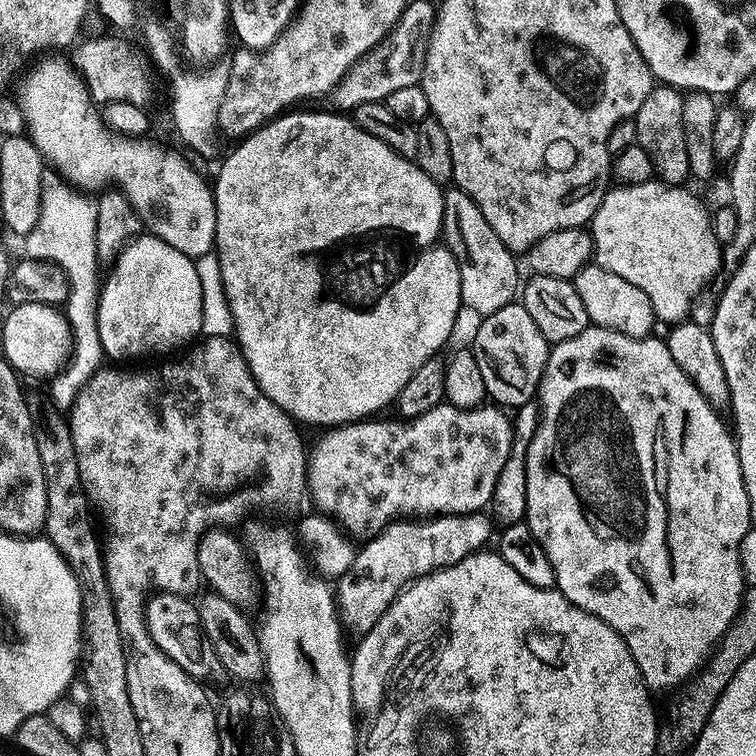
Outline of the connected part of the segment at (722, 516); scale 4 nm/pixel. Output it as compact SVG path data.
M589 326L578 334L574 334L574 338L566 338L562 342L551 345L548 353L548 361L544 367L544 373L540 379L538 389L540 421L526 454L526 510L524 511L524 515L529 530L532 531L533 538L540 544L542 550L545 551L546 558L549 560L550 566L553 567L553 572L556 575L555 587L560 593L574 606L578 606L582 610L586 610L590 614L602 618L602 622L610 625L624 639L626 646L630 650L630 654L634 654L634 662L638 666L642 678L648 684L649 689L668 688L667 690L670 690L693 675L701 667L701 664L708 658L712 649L719 643L721 637L724 636L728 627L734 622L737 613L740 612L740 604L744 600L744 593L746 591L744 575L740 566L740 547L742 546L742 538L746 538L746 534L753 527L754 522L750 518L750 498L746 494L746 486L742 478L740 455L736 453L736 445L733 437L730 435L729 427L727 430L723 422L720 421L719 416L721 415L717 412L717 409L706 402L706 398L700 393L698 386L692 379L686 374L682 374L682 369L678 367L678 362L674 362L674 357L670 355L667 343L663 339L656 339L657 337L655 335L651 335L639 340L638 338L630 338L626 334L618 334L609 328Z

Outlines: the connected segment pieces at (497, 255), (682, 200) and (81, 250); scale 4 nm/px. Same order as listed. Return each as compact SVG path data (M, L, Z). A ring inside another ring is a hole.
M455 186L444 192L444 226L442 229L442 244L449 252L454 254L458 262L460 275L460 302L465 309L477 312L477 317L483 318L494 314L494 310L502 310L502 306L513 303L517 299L518 289L522 284L522 274L516 268L517 257L494 234L490 222L486 222L482 210L474 206L474 198L470 198L464 191Z
M655 179L647 180L645 184L631 184L625 186L616 186L609 190L604 201L598 206L598 210L592 215L590 221L590 231L592 233L592 251L594 253L595 263L603 266L606 270L610 270L610 274L618 274L622 278L626 278L626 282L638 286L638 290L646 293L646 298L650 298L650 306L654 306L654 314L657 321L663 322L665 325L672 326L677 322L684 322L689 319L688 303L711 282L716 276L716 271L722 268L722 244L716 239L714 230L712 229L712 218L709 209L704 209L704 204L692 192L687 192L684 186L665 186Z
M44 170L41 174L41 210L34 228L23 237L24 248L29 257L34 260L51 260L53 264L64 271L68 278L68 298L66 301L66 315L72 326L72 343L74 351L72 359L68 361L66 369L51 381L52 392L50 399L61 410L71 409L81 386L87 382L105 363L106 357L102 350L102 342L98 338L98 314L96 307L100 304L100 290L102 276L96 273L98 261L96 258L96 227L98 226L98 210L96 200L91 195L77 190L55 170Z

